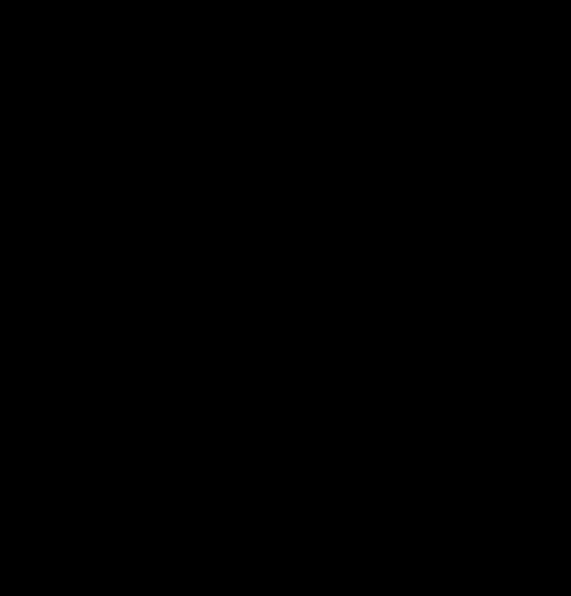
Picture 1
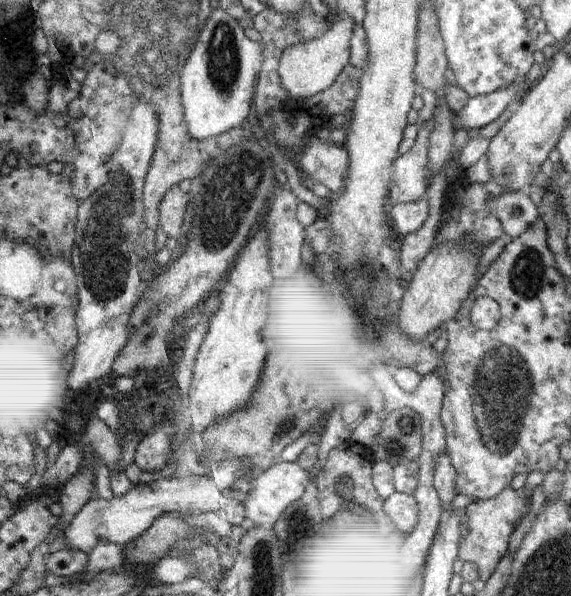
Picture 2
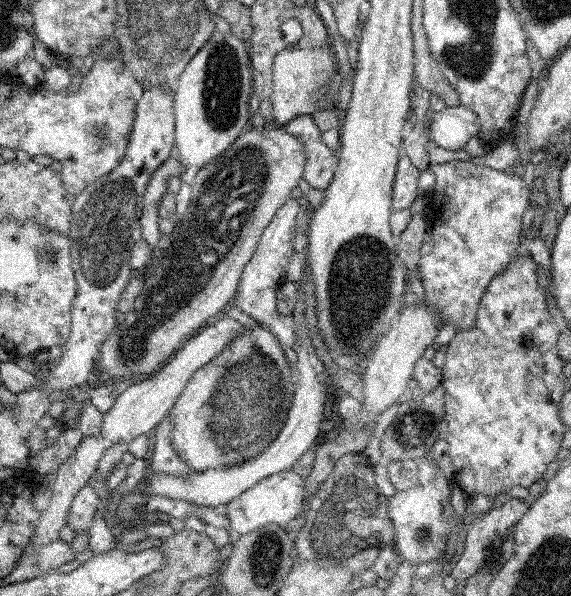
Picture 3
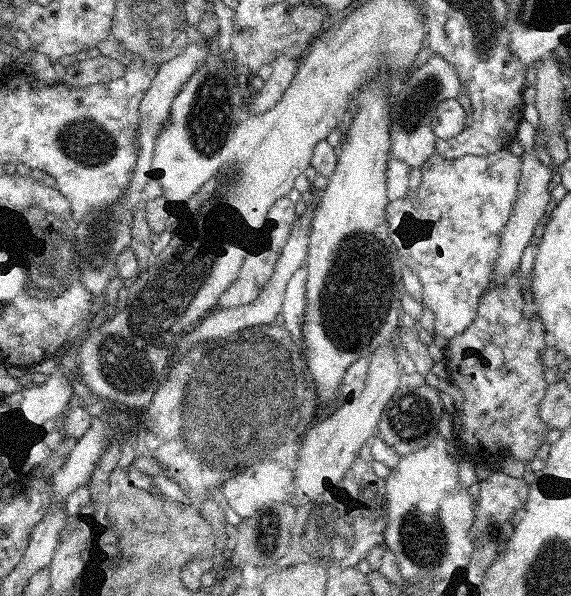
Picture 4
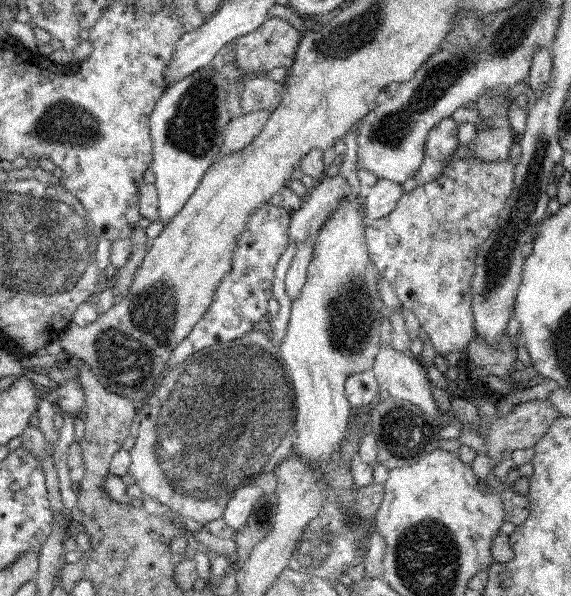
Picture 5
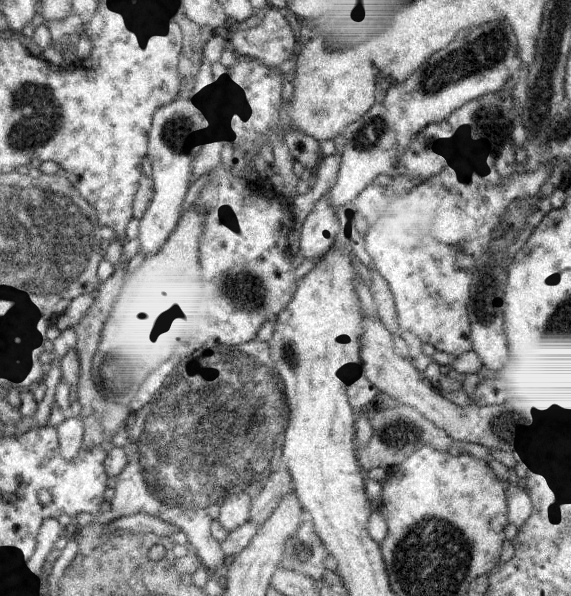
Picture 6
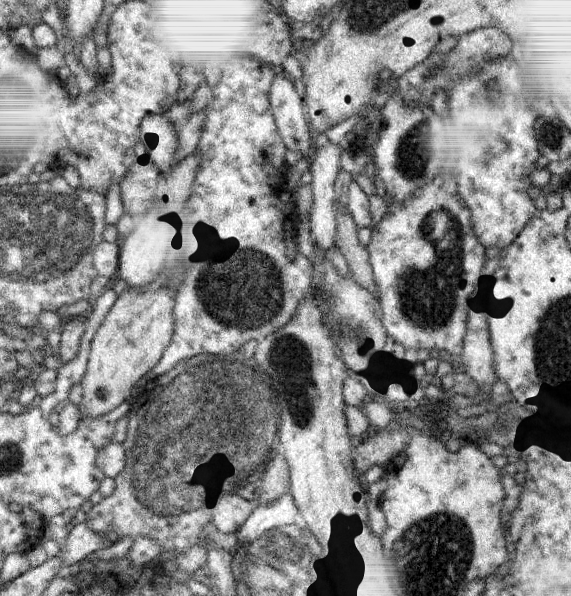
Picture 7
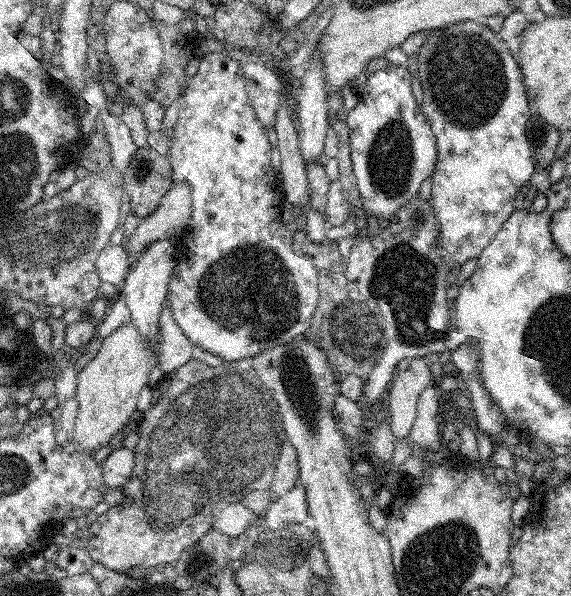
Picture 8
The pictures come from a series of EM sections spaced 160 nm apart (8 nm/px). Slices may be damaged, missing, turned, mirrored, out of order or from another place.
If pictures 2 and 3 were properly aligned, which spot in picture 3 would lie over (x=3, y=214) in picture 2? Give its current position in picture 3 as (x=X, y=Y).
(x=0, y=206)

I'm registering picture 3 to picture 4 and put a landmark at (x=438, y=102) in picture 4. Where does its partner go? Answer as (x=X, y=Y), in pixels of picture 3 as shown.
(x=435, y=113)

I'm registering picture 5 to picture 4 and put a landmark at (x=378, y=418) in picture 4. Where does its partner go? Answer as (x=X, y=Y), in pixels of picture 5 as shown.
(x=375, y=429)

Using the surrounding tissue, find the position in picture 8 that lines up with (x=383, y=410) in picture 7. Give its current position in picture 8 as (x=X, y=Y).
(x=394, y=416)

